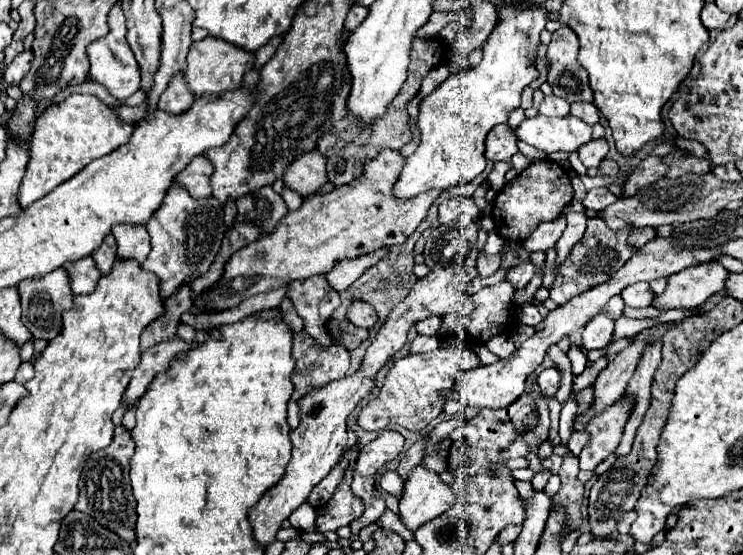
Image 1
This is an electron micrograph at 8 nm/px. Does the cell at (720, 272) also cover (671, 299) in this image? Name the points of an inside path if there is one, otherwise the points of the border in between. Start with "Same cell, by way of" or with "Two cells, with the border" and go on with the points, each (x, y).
Same cell, by way of (681, 294)

